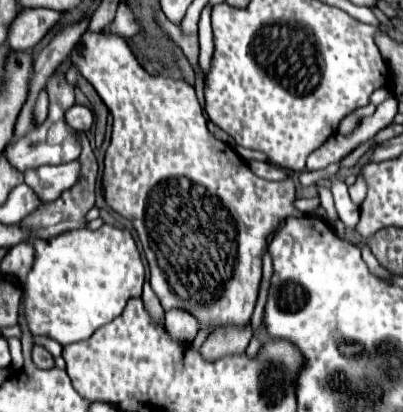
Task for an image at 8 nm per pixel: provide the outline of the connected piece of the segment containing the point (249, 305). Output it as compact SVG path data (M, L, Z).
M84 33L82 35L82 45L78 51L72 53L72 63L80 69L82 77L86 77L92 87L98 91L98 95L102 97L102 101L106 103L106 107L110 109L112 117L114 117L114 131L112 131L112 141L110 141L110 147L106 151L106 169L104 169L104 177L102 177L102 185L104 185L104 197L106 197L106 203L116 211L120 213L122 217L130 219L140 241L142 241L142 247L146 251L146 259L148 259L148 265L150 265L150 285L154 289L154 293L158 295L162 307L168 311L168 309L186 309L190 311L198 321L200 321L200 327L204 325L212 325L212 327L218 327L218 325L226 325L226 323L232 323L232 325L246 325L252 317L252 311L254 311L254 305L256 305L256 297L258 297L258 287L260 287L260 279L262 279L262 255L268 247L268 235L272 235L278 225L290 217L290 215L300 215L300 211L294 207L294 201L296 201L296 185L292 181L292 177L286 177L284 181L266 181L266 179L260 179L256 177L248 163L242 161L238 157L238 153L226 145L224 141L216 139L210 131L208 131L208 119L196 99L196 93L194 93L194 87L188 85L186 81L176 81L172 77L164 77L164 75L150 75L138 61L136 57L132 55L126 39L122 37L116 37L116 35L110 35L110 33Z

